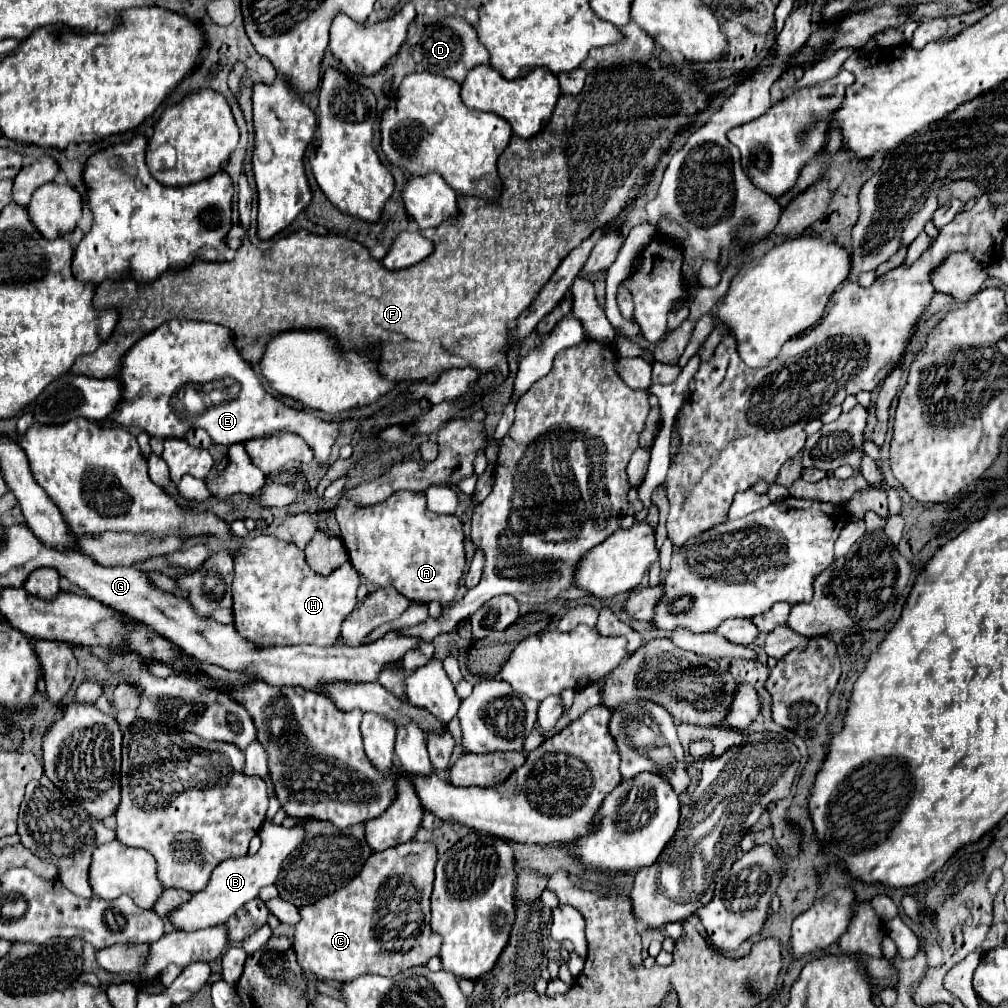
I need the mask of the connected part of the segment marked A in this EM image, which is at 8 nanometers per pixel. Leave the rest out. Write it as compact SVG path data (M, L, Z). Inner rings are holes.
M398 490L376 506L356 508L346 502L336 508L340 536L352 566L372 584L392 586L410 602L440 602L448 606L458 594L458 582L466 566L462 522L442 516L426 506L424 494Z

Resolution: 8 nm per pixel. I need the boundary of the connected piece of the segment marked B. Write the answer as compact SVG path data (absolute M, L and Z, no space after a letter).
M264 822L258 836L262 838L262 846L260 846L258 854L220 862L216 866L216 870L212 872L212 878L210 878L206 890L202 890L200 894L192 894L190 902L186 902L184 906L180 906L180 910L174 910L168 916L168 920L172 920L172 924L176 928L198 930L198 928L210 928L210 926L222 924L236 910L240 910L246 902L256 900L262 888L276 884L284 860L304 842L306 826L304 824L294 824L294 826L286 828L286 826L276 826L272 822Z

